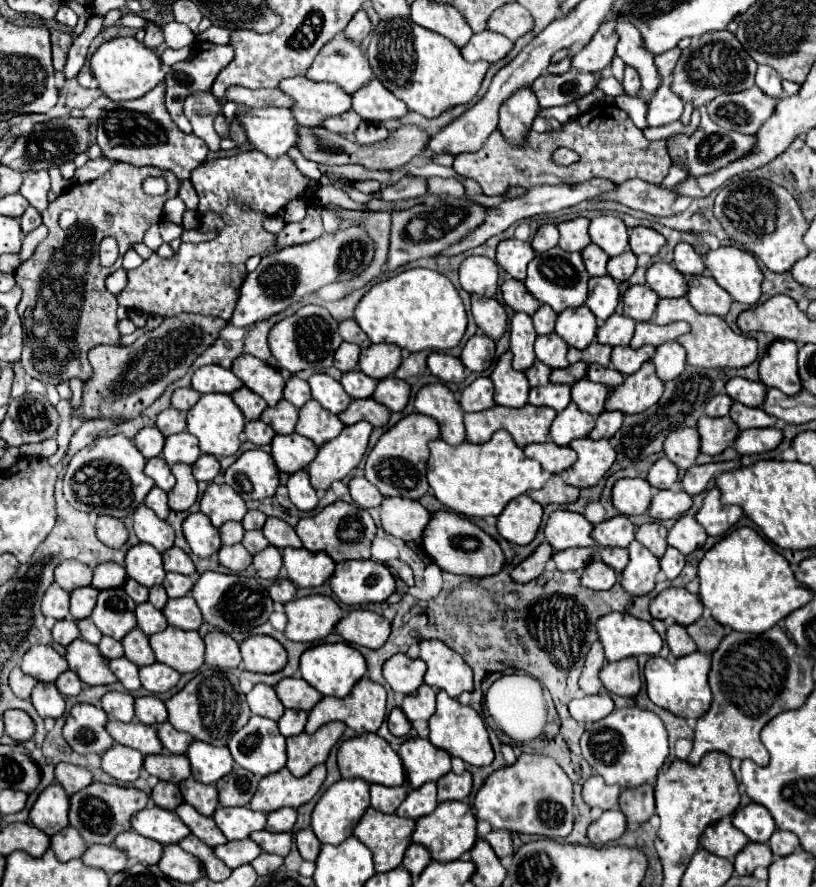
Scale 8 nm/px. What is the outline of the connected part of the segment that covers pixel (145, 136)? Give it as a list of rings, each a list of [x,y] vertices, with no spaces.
[[[155,86],[143,98],[127,102],[109,102],[97,124],[97,144],[101,146],[105,158],[129,162],[133,166],[153,164],[157,168],[171,170],[179,180],[185,180],[189,178],[191,170],[205,162],[209,148],[199,136],[185,134],[173,124],[165,108],[163,96],[165,88]]]

